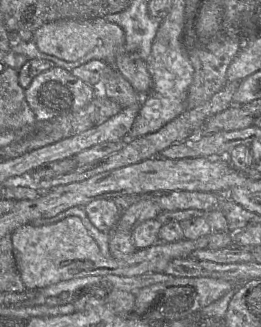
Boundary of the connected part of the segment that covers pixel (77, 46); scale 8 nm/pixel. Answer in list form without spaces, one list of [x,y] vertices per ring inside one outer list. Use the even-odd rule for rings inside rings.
[[[103,17],[87,20],[62,19],[44,24],[38,28],[33,32],[32,40],[42,53],[64,61],[73,61],[83,57],[97,45],[123,46],[125,32],[118,24],[108,22]]]

